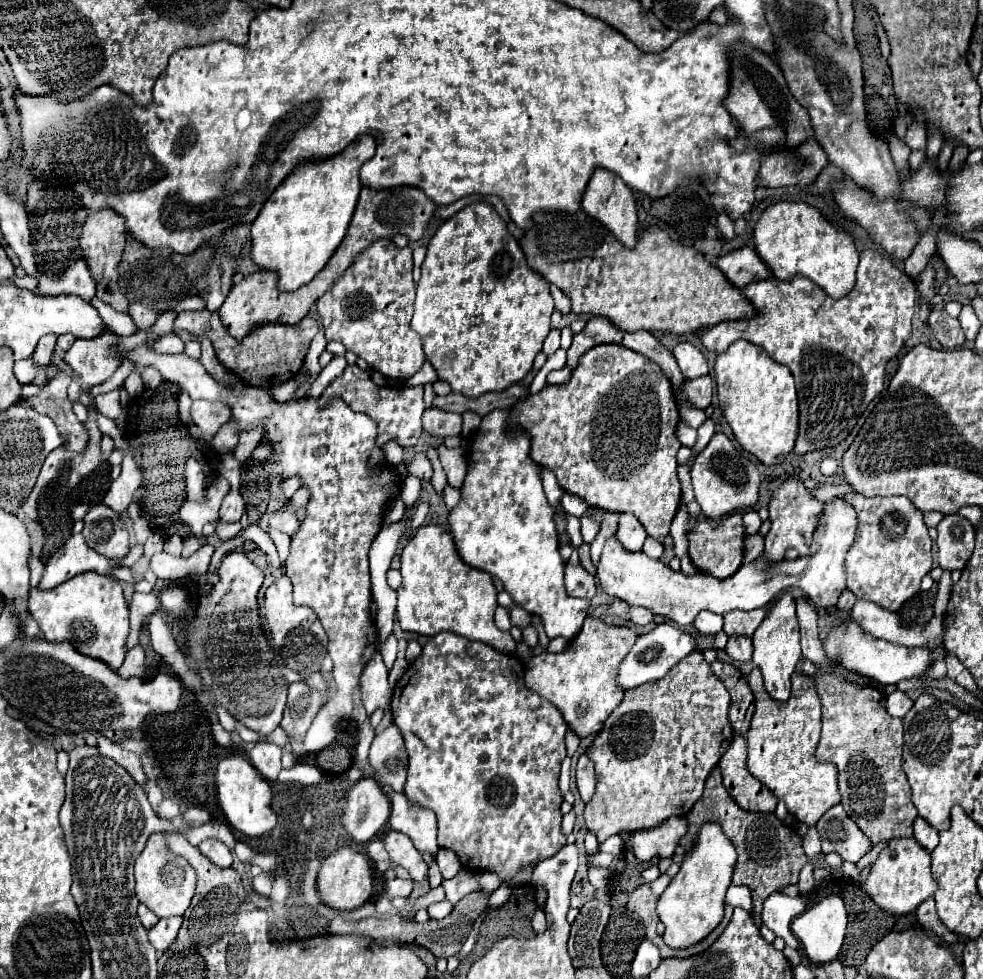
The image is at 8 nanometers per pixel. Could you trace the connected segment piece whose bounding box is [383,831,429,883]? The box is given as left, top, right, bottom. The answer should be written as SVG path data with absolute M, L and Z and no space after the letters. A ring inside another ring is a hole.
M389 831L389 833L385 833L383 841L385 841L385 847L387 847L391 859L395 863L403 865L409 871L409 875L415 883L423 883L427 879L427 869L429 867L423 861L421 853L415 849L415 845L411 843L409 837L405 837L397 831Z

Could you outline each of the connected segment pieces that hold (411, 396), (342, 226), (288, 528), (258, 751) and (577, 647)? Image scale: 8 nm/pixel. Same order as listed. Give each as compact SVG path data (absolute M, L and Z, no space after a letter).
M347 365L345 371L333 379L325 391L321 393L321 401L329 401L329 397L341 397L353 411L361 411L369 415L379 425L377 447L383 447L389 441L397 441L403 449L413 447L421 435L421 415L425 411L423 403L423 385L417 387L379 387L371 381L369 373L359 369L357 365Z
M361 135L337 157L299 165L263 205L251 225L251 259L261 269L277 273L283 291L309 283L343 241L361 191L359 167L375 155L375 145L373 137Z
M279 509L279 511L275 511L275 513L269 515L269 525L275 527L275 529L279 529L279 531L283 531L283 533L287 533L287 535L293 535L301 527L301 521L299 521L299 517L297 517L295 511L283 511L283 509Z
M259 741L255 747L249 751L249 761L253 767L267 779L275 781L279 771L281 771L281 747L275 743L265 743Z
M587 617L581 633L563 653L541 653L525 665L525 685L533 693L549 699L579 737L597 735L613 709L621 703L623 691L617 685L617 667L629 653L637 633L629 627L609 627L595 617Z

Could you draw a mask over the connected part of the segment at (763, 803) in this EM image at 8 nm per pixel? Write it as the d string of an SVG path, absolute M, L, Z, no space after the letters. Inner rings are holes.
M733 737L731 747L719 761L723 785L741 809L773 813L777 807L777 797L747 771L745 757L747 757L745 737Z

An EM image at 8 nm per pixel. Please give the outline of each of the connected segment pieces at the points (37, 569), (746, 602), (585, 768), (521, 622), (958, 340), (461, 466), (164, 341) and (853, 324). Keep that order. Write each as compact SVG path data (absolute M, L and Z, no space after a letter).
M31 557L31 559L29 559L29 569L31 569L31 585L33 585L33 587L37 587L37 585L39 585L39 581L41 581L41 573L45 571L43 567L45 567L45 565L43 565L39 559L35 559L35 557Z
M841 497L825 503L825 511L817 523L813 533L813 543L805 557L797 557L795 561L779 561L771 563L761 557L743 565L733 577L729 579L715 579L705 573L683 575L681 571L671 571L659 559L647 557L643 551L629 553L615 537L609 537L603 545L601 559L597 565L597 579L607 595L613 595L629 605L639 605L655 615L661 615L679 627L689 625L695 621L699 611L711 611L725 615L727 611L743 609L751 611L763 607L773 601L783 589L797 587L801 589L803 597L809 599L815 607L831 607L837 603L841 591L845 589L845 553L853 545L857 529L857 513L849 507Z
M581 755L579 757L579 763L577 763L577 771L575 773L577 773L575 779L577 779L579 795L587 803L593 797L593 793L595 793L595 769L593 769L593 763L589 761L587 755Z
M519 605L509 607L509 613L511 613L511 623L519 629L525 629L531 623L531 615L525 609L521 609Z
M943 309L931 311L929 327L931 327L933 337L947 349L955 349L955 347L961 347L965 343L965 335L963 335L959 321L949 317Z
M439 445L437 453L439 453L439 461L441 461L441 465L447 473L449 485L459 489L463 485L465 473L467 473L467 455L465 455L465 451L461 447L459 449L449 449L445 445Z
M167 333L165 337L161 337L161 339L153 345L153 349L155 349L157 353L175 355L175 353L183 353L185 343L183 343L183 339L179 339L175 333Z
M863 251L857 267L857 285L843 299L829 297L807 277L793 277L789 281L759 281L749 285L749 289L743 289L743 295L753 303L755 317L701 327L697 337L707 351L717 355L723 353L733 341L745 339L761 345L775 363L789 367L799 395L799 437L793 449L797 455L841 443L851 433L867 405L883 391L885 365L901 351L903 343L911 335L911 317L915 313L917 299L915 281L879 251Z

